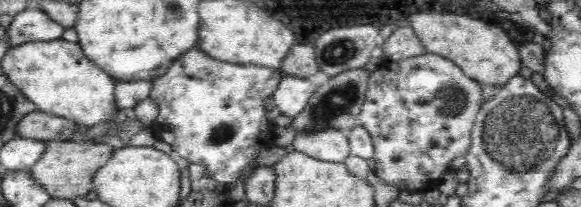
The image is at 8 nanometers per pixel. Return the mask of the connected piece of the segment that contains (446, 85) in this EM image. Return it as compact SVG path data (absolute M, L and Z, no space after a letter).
M428 51L418 56L387 61L371 72L366 103L358 121L372 136L376 175L400 191L418 191L418 188L426 188L430 180L440 180L440 176L450 172L452 160L464 156L470 145L472 126L484 101L482 87L482 82L467 75L451 58Z

